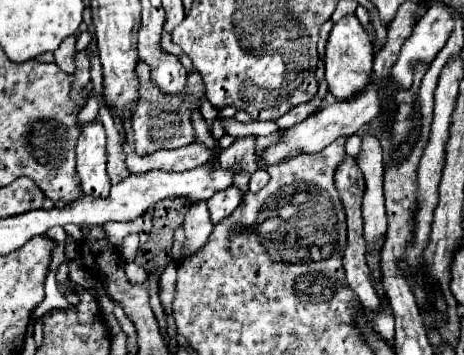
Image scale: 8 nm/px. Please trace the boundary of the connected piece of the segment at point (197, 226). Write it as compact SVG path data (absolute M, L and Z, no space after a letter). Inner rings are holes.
M203 201L201 203L193 203L191 209L185 215L185 235L187 235L187 241L185 241L181 259L185 259L187 253L191 253L193 249L197 251L199 247L203 247L205 241L207 241L207 237L211 235L213 227L215 225L211 221L207 203L203 203Z

